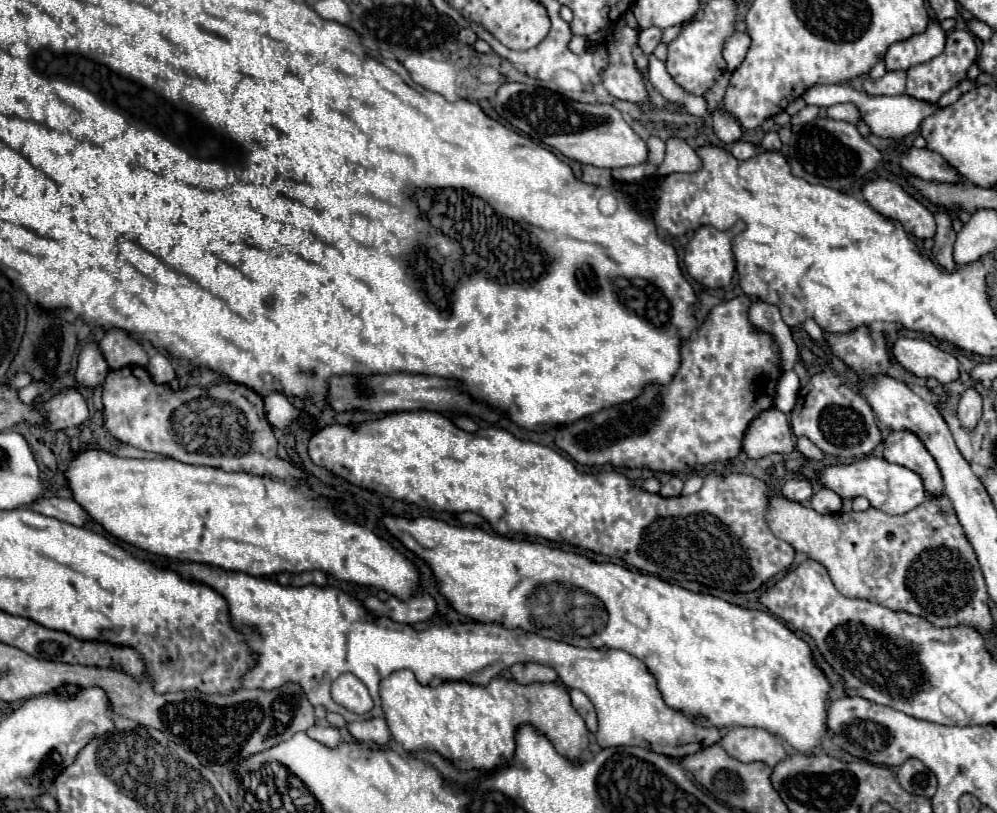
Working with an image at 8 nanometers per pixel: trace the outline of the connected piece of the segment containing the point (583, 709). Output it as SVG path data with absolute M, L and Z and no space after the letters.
M570 689L570 697L572 697L572 705L574 705L574 709L580 713L580 717L584 719L584 723L586 723L586 727L588 727L588 731L596 731L596 727L598 727L598 721L596 721L596 711L594 711L594 705L590 703L590 699L582 693L582 691L578 691L578 689Z

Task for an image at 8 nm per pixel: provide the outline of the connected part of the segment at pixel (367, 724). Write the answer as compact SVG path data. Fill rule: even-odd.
M372 717L366 721L350 723L348 729L350 729L352 737L362 743L372 743L372 745L384 747L390 741L390 731L388 731L384 717Z

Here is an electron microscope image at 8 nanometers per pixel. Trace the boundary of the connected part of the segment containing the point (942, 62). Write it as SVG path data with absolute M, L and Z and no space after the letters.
M960 29L950 31L948 37L946 37L946 47L938 57L934 57L928 63L922 63L922 65L908 69L906 93L914 99L936 103L946 91L950 91L962 79L966 79L966 71L976 61L976 55L978 55L978 49L976 49L976 43L974 43L974 37L972 37L970 31L960 31Z

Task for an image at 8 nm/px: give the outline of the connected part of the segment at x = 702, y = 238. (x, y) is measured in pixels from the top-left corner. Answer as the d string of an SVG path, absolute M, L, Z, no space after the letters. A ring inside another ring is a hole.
M700 227L686 245L684 265L692 279L708 289L730 285L736 261L730 245L732 233L714 227Z

